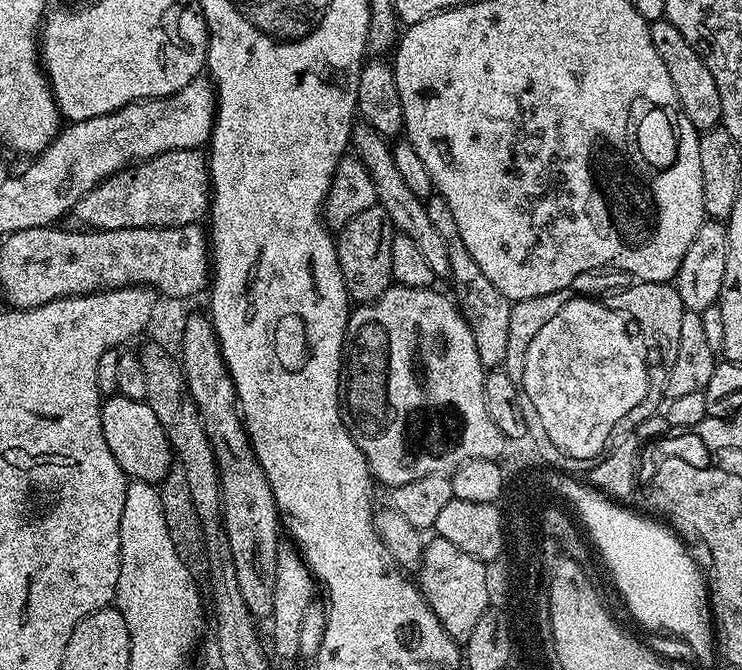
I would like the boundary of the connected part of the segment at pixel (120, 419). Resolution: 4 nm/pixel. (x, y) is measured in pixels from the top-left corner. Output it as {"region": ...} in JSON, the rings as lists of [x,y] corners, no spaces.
{"region":[[[112,394],[101,403],[100,413],[106,446],[110,446],[110,454],[114,454],[114,462],[118,462],[125,476],[155,485],[167,478],[168,471],[174,468],[171,444],[148,403]]]}

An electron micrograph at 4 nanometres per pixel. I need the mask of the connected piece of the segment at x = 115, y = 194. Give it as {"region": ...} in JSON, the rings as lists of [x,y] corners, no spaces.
{"region":[[[195,148],[174,150],[158,154],[149,160],[139,161],[123,172],[115,172],[108,180],[80,198],[74,216],[88,230],[122,230],[123,228],[177,228],[187,224],[200,224],[209,215],[212,182],[208,179],[208,162],[203,151]]]}

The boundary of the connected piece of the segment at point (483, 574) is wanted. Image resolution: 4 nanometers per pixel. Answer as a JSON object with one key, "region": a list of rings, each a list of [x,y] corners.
{"region":[[[432,538],[421,556],[418,571],[420,593],[426,598],[430,610],[434,610],[438,622],[442,622],[446,634],[458,642],[468,641],[470,634],[474,634],[474,626],[478,626],[478,618],[488,610],[489,575],[485,561],[439,538]]]}

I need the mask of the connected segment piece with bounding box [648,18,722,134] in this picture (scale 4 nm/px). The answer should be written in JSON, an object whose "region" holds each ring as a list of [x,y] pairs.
{"region":[[[653,20],[648,25],[650,42],[654,42],[654,50],[658,50],[658,58],[670,73],[670,82],[674,82],[674,94],[678,94],[678,102],[690,118],[696,131],[703,134],[711,128],[721,127],[722,124],[722,97],[718,95],[718,82],[714,82],[714,74],[710,74],[710,66],[706,66],[704,59],[682,38],[682,30],[667,20]]]}

